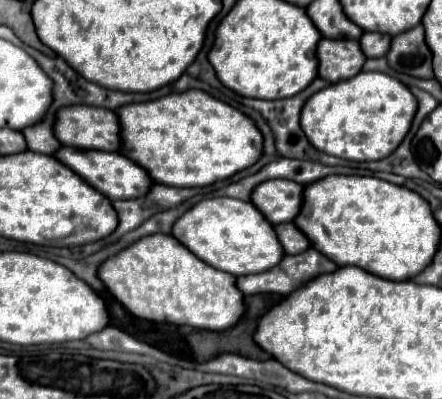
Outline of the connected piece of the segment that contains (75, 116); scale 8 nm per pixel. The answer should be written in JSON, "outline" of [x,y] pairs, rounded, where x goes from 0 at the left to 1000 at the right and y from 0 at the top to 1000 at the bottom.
{"outline":[[[147,266],[124,286],[120,336],[143,366],[260,381],[274,366],[260,281],[219,266]]]}

